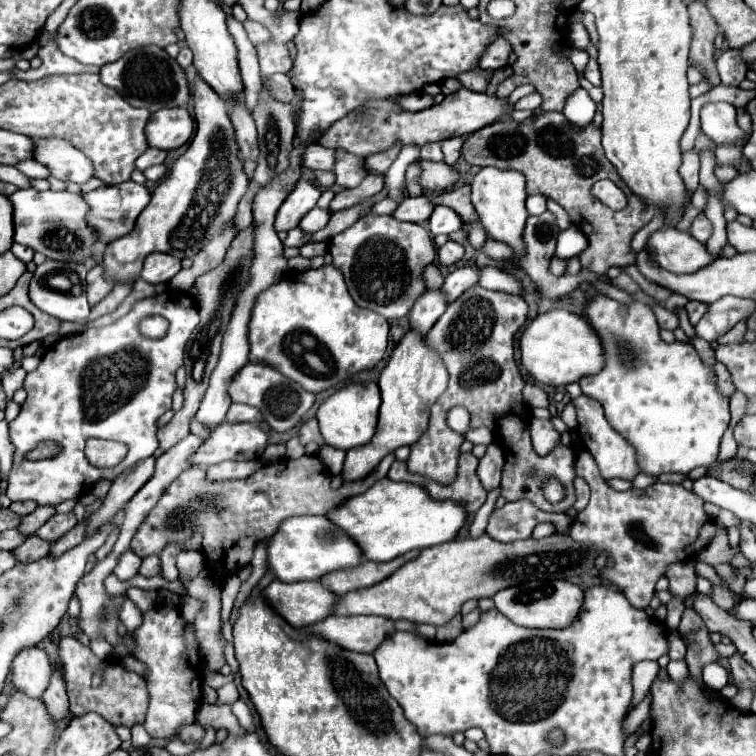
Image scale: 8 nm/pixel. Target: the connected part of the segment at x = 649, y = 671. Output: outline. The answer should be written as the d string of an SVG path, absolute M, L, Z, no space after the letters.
M644 660L644 662L638 662L636 666L634 666L634 670L632 670L632 684L634 684L634 700L632 700L632 706L630 706L630 710L648 694L648 690L650 690L650 684L652 684L652 680L658 676L658 670L660 670L660 666L658 666L658 662L648 662L648 660Z

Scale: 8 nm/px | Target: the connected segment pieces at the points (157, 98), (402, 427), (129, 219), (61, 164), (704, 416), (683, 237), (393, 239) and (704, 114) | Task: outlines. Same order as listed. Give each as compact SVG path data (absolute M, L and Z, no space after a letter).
M142 46L126 52L120 60L104 64L100 70L102 84L114 88L122 98L126 98L136 108L146 108L156 112L160 108L184 106L190 98L190 82L180 68L180 64L158 46Z
M408 330L402 336L402 340L396 344L378 380L378 386L382 392L382 404L378 412L376 434L370 440L370 444L362 448L352 448L350 452L346 452L344 470L342 470L344 480L360 480L368 476L388 452L400 446L412 446L426 430L430 406L442 396L442 392L446 390L446 384L448 384L448 374L446 374L444 362L436 354L432 354L422 334L414 334L414 330Z
M132 180L116 184L116 186L102 186L96 188L88 194L84 194L86 204L90 206L88 214L86 214L86 222L88 226L96 232L96 242L108 244L116 238L122 238L124 234L128 234L134 228L134 222L138 218L138 214L146 208L146 204L150 202L150 192L146 186L140 186Z
M48 138L38 140L34 144L36 144L34 160L44 164L52 172L52 176L76 184L86 184L90 178L94 178L92 162L70 142Z
M600 296L588 306L586 318L602 338L606 366L600 374L580 380L582 392L586 396L596 398L602 404L610 426L618 430L636 448L640 470L652 476L660 476L664 472L688 474L698 466L714 464L720 438L730 424L730 410L728 398L718 394L714 378L710 376L710 370L702 364L696 350L690 344L682 342L666 344L658 334L658 322L652 308L642 302L624 306L612 298Z
M672 226L656 230L648 238L646 246L652 252L652 258L656 260L656 264L674 274L696 272L712 262L712 256L708 254L704 244L700 244L690 234L680 232Z
M366 214L354 226L330 238L328 252L332 254L332 264L344 274L354 302L382 314L386 320L404 318L412 310L416 298L426 290L422 268L436 256L430 232L424 226L378 214Z
M708 102L700 110L702 132L714 142L744 140L744 132L736 126L736 108L728 102Z

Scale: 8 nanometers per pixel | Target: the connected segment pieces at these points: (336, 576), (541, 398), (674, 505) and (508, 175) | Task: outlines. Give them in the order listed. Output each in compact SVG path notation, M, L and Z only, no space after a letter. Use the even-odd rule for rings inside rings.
M412 550L390 562L362 562L360 566L354 566L350 570L344 568L338 572L324 574L320 578L320 582L322 582L322 586L330 586L330 590L334 590L334 594L344 596L350 590L358 590L358 588L366 588L366 586L382 582L394 570L398 570L402 564L406 564L408 560L412 560L416 556L418 556L418 550ZM330 580L340 580L340 582L330 582Z
M526 382L526 386L524 386L524 400L526 400L526 404L532 406L532 408L536 408L536 406L546 408L546 406L548 406L548 396L546 396L546 392L544 392L540 386L532 384L532 382Z
M586 450L576 460L576 474L588 482L592 496L590 496L590 504L576 516L570 528L570 536L574 538L574 542L582 542L584 546L592 548L596 554L602 554L614 562L610 568L600 570L600 578L614 584L630 600L634 608L644 610L650 606L650 600L654 596L654 584L664 574L668 564L692 558L702 548L706 548L716 534L716 522L704 512L702 498L698 498L694 492L688 492L680 484L656 482L646 490L638 490L638 488L626 490L626 492L612 490L606 484L606 480L600 476L594 458L590 458Z
M480 168L480 172L474 176L472 184L472 204L480 216L482 226L486 228L486 232L500 242L506 242L508 246L514 248L514 260L512 264L518 266L518 258L524 252L524 242L522 242L522 230L528 218L528 212L524 208L526 202L526 184L524 184L524 176L516 170L498 170L498 168Z

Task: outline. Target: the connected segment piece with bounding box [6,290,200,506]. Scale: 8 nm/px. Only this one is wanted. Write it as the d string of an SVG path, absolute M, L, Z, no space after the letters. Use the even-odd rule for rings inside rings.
M166 290L158 296L144 298L134 304L134 308L120 320L116 320L110 326L104 328L88 328L86 332L66 336L58 340L54 346L50 346L38 366L38 370L30 372L24 380L24 390L28 394L26 402L22 404L20 414L10 422L10 442L14 444L14 464L8 476L8 488L6 496L16 500L36 500L38 504L60 504L68 498L78 500L86 490L92 488L92 484L100 478L114 480L122 474L124 468L136 464L142 458L148 458L158 448L156 438L156 422L158 418L172 408L172 394L176 390L174 374L184 362L184 348L194 332L198 318L196 300L188 294L178 294L174 290ZM146 316L164 316L170 322L168 334L160 340L150 340L140 334L138 324ZM88 438L102 438L102 440L118 440L124 442L130 448L130 456L126 456L118 466L114 468L98 468L88 462L84 456L84 444ZM42 440L54 440L62 446L62 452L54 458L37 461L26 460L24 454L30 452L38 442Z

